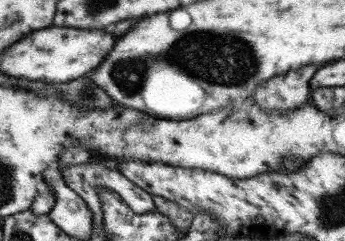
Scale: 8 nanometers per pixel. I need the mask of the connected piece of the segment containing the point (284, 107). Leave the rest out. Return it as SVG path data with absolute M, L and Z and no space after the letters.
M306 65L306 67L300 67L298 71L286 71L286 75L274 75L270 81L266 79L262 83L262 87L258 85L256 87L256 105L262 107L262 109L268 109L268 111L290 111L290 109L296 109L292 107L294 103L304 103L308 97L310 97L310 89L308 89L308 79L312 77L312 73L316 71L316 65Z

